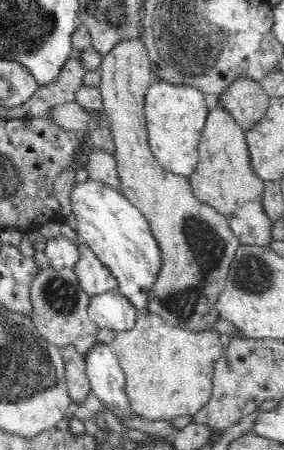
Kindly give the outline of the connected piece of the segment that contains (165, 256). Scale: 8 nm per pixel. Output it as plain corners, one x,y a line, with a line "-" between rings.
141,42
121,43
113,52
104,55
100,64
101,81
98,85
101,114
112,137
112,158
118,187
125,197
142,211
158,247
159,265
150,286
144,291
143,310
163,318
173,327
201,331
211,328
218,316
215,309
220,292
225,289
229,266
236,247
240,244
232,234
228,221
208,203
200,202
193,193
188,178
165,171
151,151
144,114
144,97
151,85
150,64
146,45

